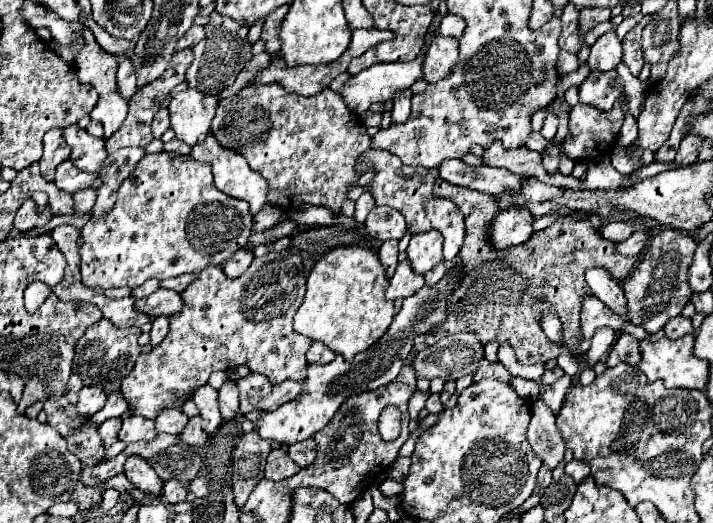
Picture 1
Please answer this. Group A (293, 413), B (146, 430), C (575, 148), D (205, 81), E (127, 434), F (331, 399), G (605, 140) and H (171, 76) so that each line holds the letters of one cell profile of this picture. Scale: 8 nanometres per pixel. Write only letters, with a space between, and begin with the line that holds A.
A F
B E
C G
D
H

